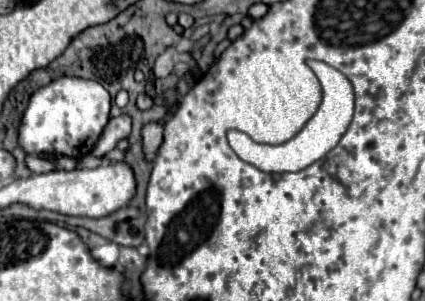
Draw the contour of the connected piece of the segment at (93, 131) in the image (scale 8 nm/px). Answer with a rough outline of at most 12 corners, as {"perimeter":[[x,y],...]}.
{"perimeter":[[62,76],[32,94],[28,154],[82,158],[108,122],[102,84]]}

